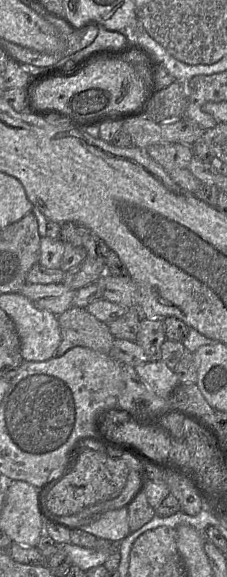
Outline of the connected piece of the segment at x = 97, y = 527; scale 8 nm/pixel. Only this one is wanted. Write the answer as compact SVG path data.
M128 507L106 511L90 524L83 525L79 529L98 538L120 542L130 533Z

